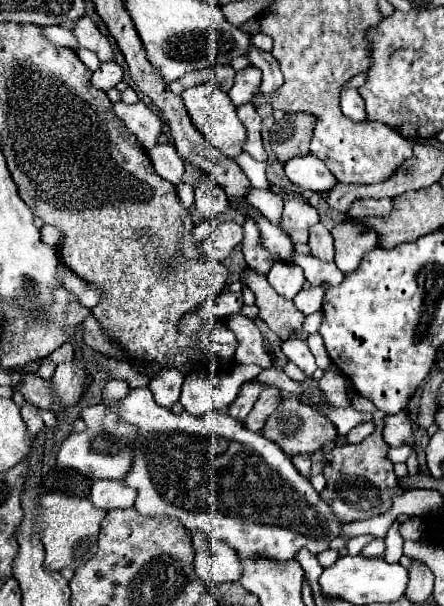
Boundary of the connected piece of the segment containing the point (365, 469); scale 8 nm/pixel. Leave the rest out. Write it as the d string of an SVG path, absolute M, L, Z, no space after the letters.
M349 387L351 395L353 395L353 407L357 407L357 411L363 413L371 413L373 415L373 423L375 423L375 431L361 443L337 443L335 447L331 447L325 453L325 465L323 465L323 475L327 479L325 489L319 493L321 499L331 507L333 517L337 517L341 523L351 523L351 521L363 521L369 519L373 515L381 515L385 511L391 509L393 505L393 495L401 495L405 493L399 485L397 475L393 473L393 463L387 457L389 453L389 443L383 439L383 417L385 413L379 411L371 401L367 401L365 397L357 395L353 387Z

